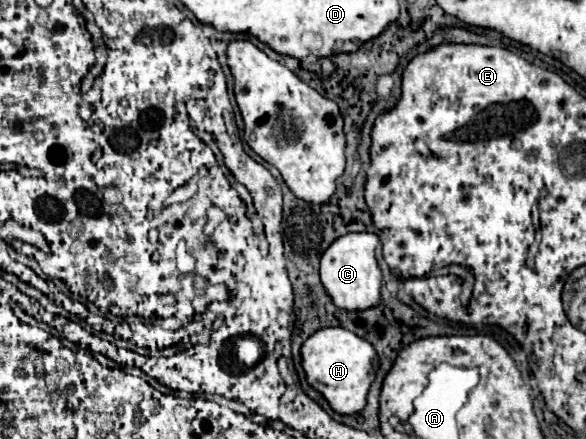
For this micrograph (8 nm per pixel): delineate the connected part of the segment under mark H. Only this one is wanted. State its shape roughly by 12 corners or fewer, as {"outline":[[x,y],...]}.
{"outline":[[342,327],[300,347],[306,383],[340,415],[364,409],[372,345]]}

